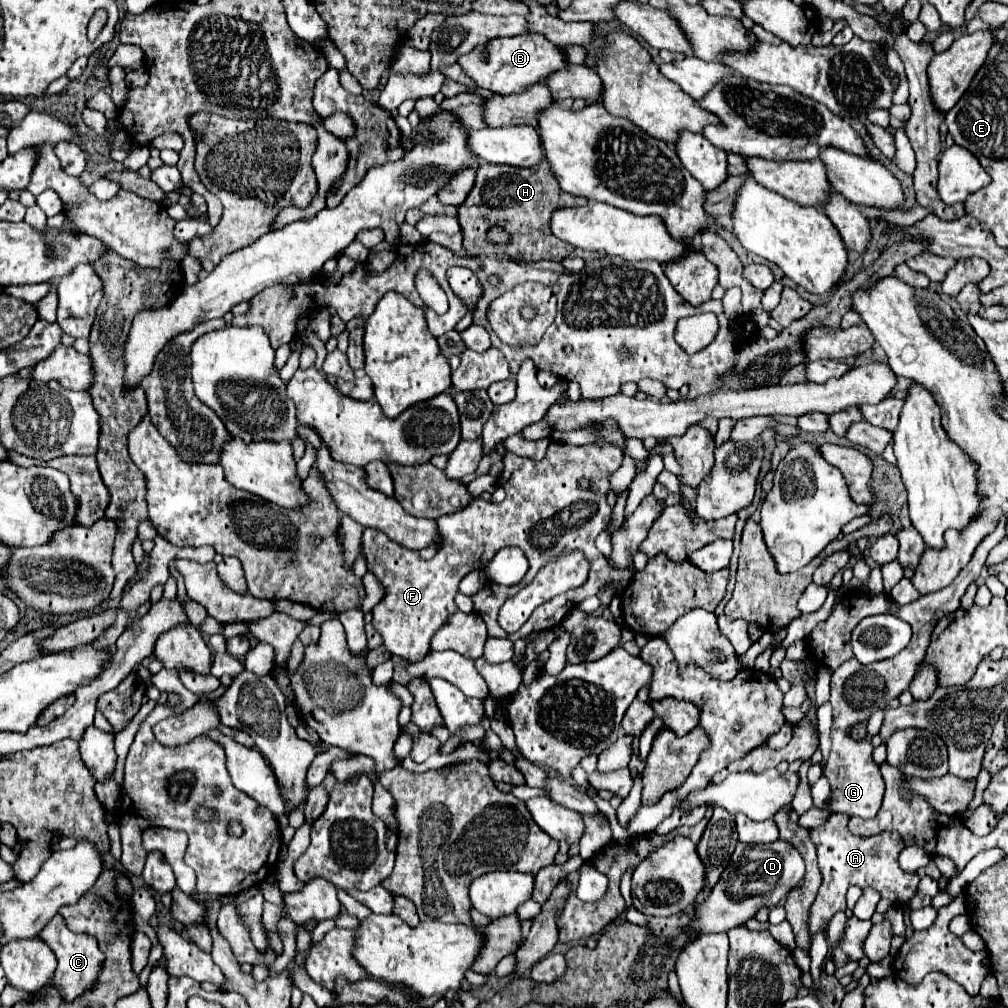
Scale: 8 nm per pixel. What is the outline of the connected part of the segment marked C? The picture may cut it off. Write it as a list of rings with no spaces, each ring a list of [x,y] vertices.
[[[55,916],[45,930],[41,930],[39,938],[53,950],[53,954],[57,956],[57,970],[53,974],[53,980],[49,982],[51,986],[55,986],[61,996],[65,998],[65,1002],[73,1002],[75,998],[79,998],[81,994],[85,994],[87,990],[91,990],[99,978],[101,966],[105,962],[105,954],[99,952],[97,946],[97,938],[91,938],[87,934],[75,934],[71,932],[65,922],[61,922],[61,916]]]

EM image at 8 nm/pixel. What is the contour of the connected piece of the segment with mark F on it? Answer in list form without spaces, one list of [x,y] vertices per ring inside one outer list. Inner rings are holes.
[[[555,440],[549,444],[545,458],[539,462],[507,452],[503,458],[505,468],[499,476],[499,484],[507,492],[505,500],[501,504],[477,500],[465,510],[440,517],[437,525],[445,544],[441,544],[439,552],[431,560],[421,560],[419,552],[397,546],[397,542],[393,542],[387,534],[381,534],[381,530],[365,528],[361,546],[365,550],[363,554],[367,560],[367,570],[373,572],[387,588],[385,598],[373,608],[373,626],[383,636],[383,644],[389,654],[401,656],[407,662],[423,660],[429,652],[429,638],[433,636],[433,630],[437,630],[437,626],[441,626],[441,622],[445,622],[457,610],[453,596],[457,594],[459,580],[471,570],[485,568],[485,562],[489,562],[489,558],[493,558],[493,554],[503,546],[519,546],[529,560],[529,570],[518,584],[506,587],[506,593],[505,586],[487,584],[473,594],[473,608],[487,624],[487,634],[491,638],[509,638],[511,642],[517,642],[531,632],[551,630],[577,602],[595,596],[607,580],[615,580],[616,593],[624,590],[637,570],[609,568],[605,556],[595,548],[595,538],[607,528],[611,518],[611,508],[607,504],[607,478],[621,466],[621,460],[623,452],[617,446],[571,446]],[[581,480],[589,482],[589,490],[581,490]],[[573,548],[581,548],[591,562],[591,572],[585,586],[562,593],[553,598],[553,602],[539,606],[521,630],[515,634],[505,634],[497,626],[497,610],[501,608],[501,601],[530,584],[537,570],[547,560],[559,558]]]

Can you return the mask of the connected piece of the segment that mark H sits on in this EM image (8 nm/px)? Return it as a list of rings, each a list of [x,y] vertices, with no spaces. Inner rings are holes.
[[[539,162],[531,168],[515,168],[505,164],[481,164],[477,168],[477,180],[469,198],[459,206],[457,220],[463,234],[463,248],[471,256],[499,254],[513,260],[565,260],[575,246],[565,244],[551,232],[551,214],[557,208],[585,206],[587,198],[577,198],[559,190],[557,182],[549,174],[549,164]],[[491,226],[499,226],[509,234],[509,244],[491,244],[487,232]]]

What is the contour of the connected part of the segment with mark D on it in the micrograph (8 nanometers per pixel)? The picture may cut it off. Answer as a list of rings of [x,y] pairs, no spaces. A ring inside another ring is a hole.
[[[783,840],[761,844],[761,846],[745,846],[739,844],[721,874],[721,880],[715,888],[701,900],[693,910],[693,932],[695,934],[711,934],[711,932],[725,932],[739,924],[745,924],[749,918],[757,914],[759,908],[773,908],[781,904],[789,890],[805,874],[805,862],[801,854]]]

